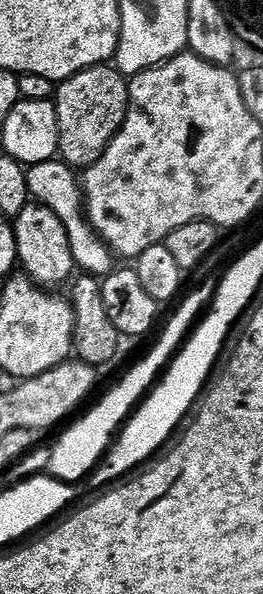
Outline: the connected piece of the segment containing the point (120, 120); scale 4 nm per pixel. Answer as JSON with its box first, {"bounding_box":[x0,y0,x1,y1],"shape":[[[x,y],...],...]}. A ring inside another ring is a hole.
{"bounding_box":[54,64,128,170],"shape":[[[98,64],[95,68],[87,68],[74,74],[68,80],[59,81],[54,97],[56,113],[58,114],[58,130],[60,131],[59,159],[63,160],[73,170],[89,168],[98,158],[102,158],[110,142],[124,125],[128,113],[128,80],[108,64]]]}

